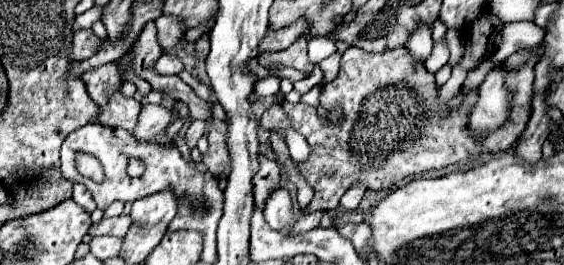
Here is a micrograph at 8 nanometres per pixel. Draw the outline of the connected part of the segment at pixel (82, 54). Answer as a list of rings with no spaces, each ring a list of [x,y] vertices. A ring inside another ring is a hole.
[[[82,29],[74,33],[74,41],[72,41],[72,53],[70,59],[72,61],[82,61],[88,55],[94,55],[94,51],[98,51],[102,39],[96,37],[96,33],[92,29]]]

